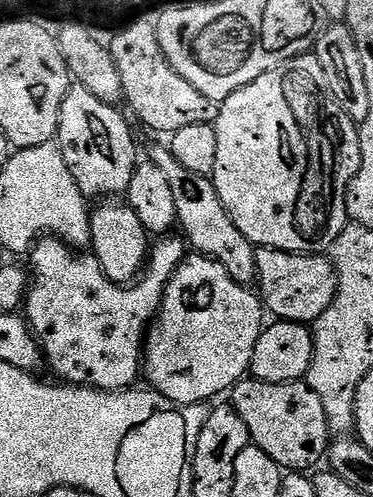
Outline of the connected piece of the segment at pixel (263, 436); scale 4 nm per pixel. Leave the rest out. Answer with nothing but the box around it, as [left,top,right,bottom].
[231,378,330,470]

